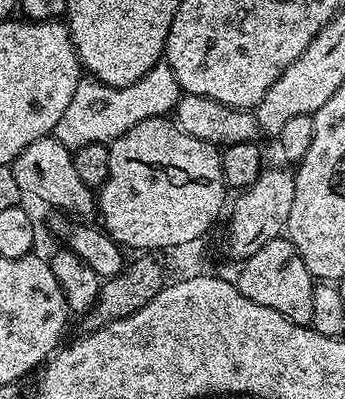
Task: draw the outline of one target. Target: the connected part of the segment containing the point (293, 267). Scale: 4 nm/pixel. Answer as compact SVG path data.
M285 236L277 237L275 241L260 247L256 255L245 258L241 265L236 284L245 297L252 299L252 303L260 303L260 307L272 307L272 311L280 311L297 325L310 325L315 282L308 267L304 267L304 259L300 259L289 239Z

